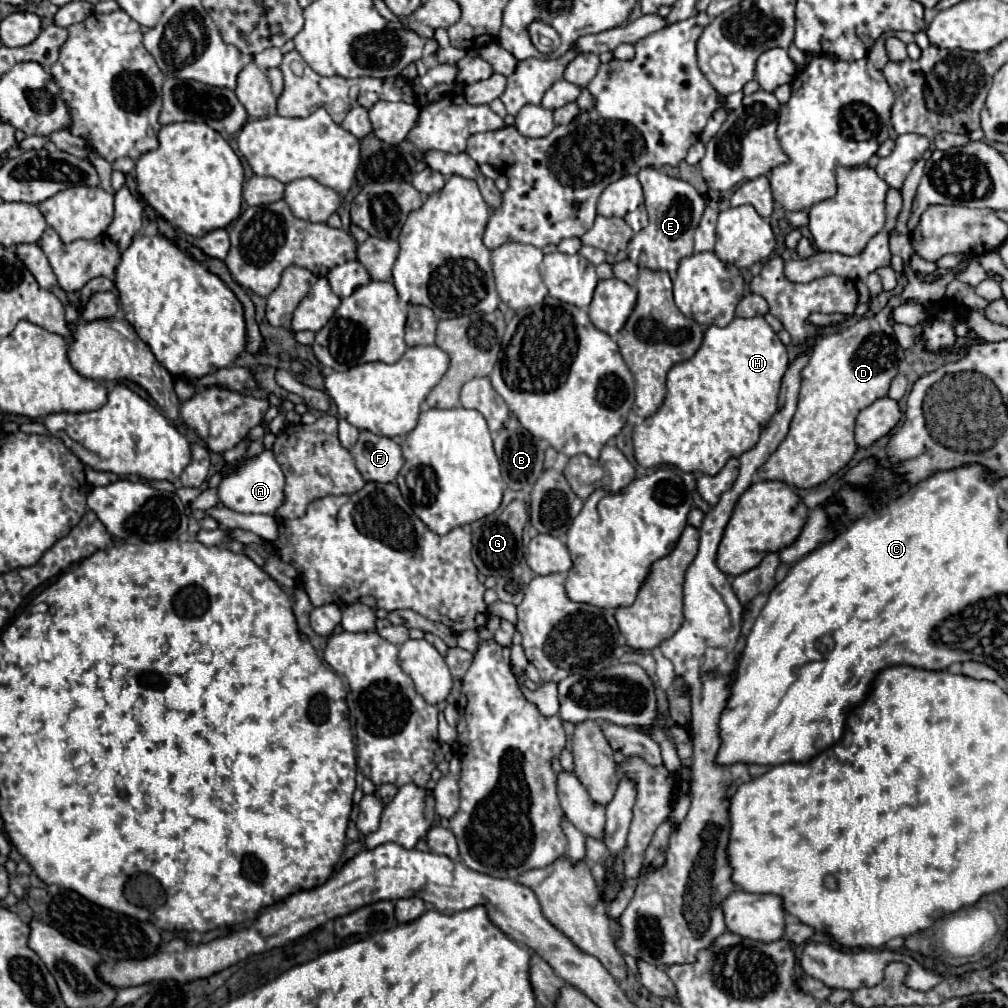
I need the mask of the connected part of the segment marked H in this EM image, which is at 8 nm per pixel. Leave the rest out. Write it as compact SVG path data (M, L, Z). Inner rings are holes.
M763 316L733 318L733 322L725 328L709 326L695 356L675 364L669 370L663 406L653 416L645 418L643 424L633 428L637 462L643 468L677 466L683 472L701 472L713 476L731 456L741 456L757 444L763 426L777 412L777 396L787 364L787 348Z

